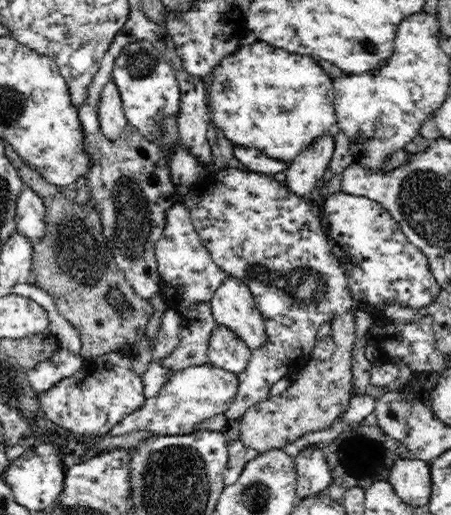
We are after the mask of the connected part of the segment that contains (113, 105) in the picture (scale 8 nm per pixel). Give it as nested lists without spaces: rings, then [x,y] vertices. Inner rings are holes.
[[[110,80],[103,88],[100,96],[100,128],[106,133],[108,138],[116,141],[120,137],[120,132],[128,126],[127,119],[122,105],[120,91],[116,87],[116,82]]]

